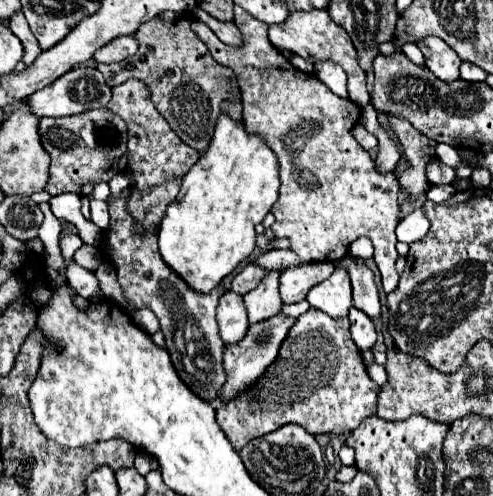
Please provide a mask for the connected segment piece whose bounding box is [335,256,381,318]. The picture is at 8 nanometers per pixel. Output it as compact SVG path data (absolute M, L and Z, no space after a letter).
M351 256L337 260L335 266L347 268L351 276L351 286L353 286L353 306L365 312L369 318L379 318L381 316L381 302L379 302L379 290L375 286L375 276L367 266L357 266L353 264Z

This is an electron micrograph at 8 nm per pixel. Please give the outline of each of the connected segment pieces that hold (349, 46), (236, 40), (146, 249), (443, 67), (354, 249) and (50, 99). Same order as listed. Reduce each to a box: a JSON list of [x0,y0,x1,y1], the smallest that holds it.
[[269,10,369,106],[201,12,241,46],[101,188,225,402],[417,36,461,82],[349,238,373,258],[27,66,111,118]]

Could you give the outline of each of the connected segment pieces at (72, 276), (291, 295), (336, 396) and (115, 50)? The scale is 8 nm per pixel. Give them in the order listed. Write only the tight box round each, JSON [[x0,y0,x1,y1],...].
[[65,260,101,298],[279,262,335,304],[217,308,381,452],[95,36,137,62]]

